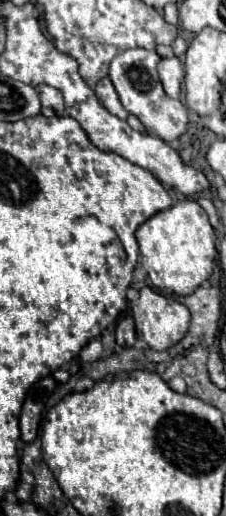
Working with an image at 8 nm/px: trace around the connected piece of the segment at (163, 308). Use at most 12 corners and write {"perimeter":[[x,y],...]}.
{"perimeter":[[151,287],[131,303],[137,335],[155,351],[181,341],[189,309]]}

